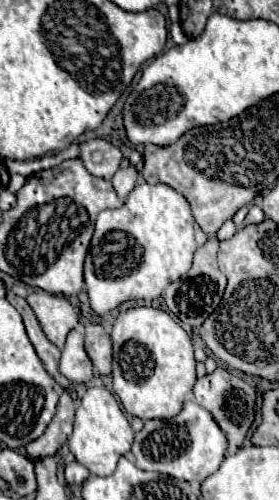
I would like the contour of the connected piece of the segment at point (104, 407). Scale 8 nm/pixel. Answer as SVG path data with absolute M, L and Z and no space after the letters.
M89 388L81 404L75 412L75 424L73 424L73 434L69 436L67 444L69 450L73 452L75 460L83 464L91 474L95 476L109 476L115 472L117 460L125 456L131 450L133 444L133 428L125 414L119 408L119 402L107 388Z

